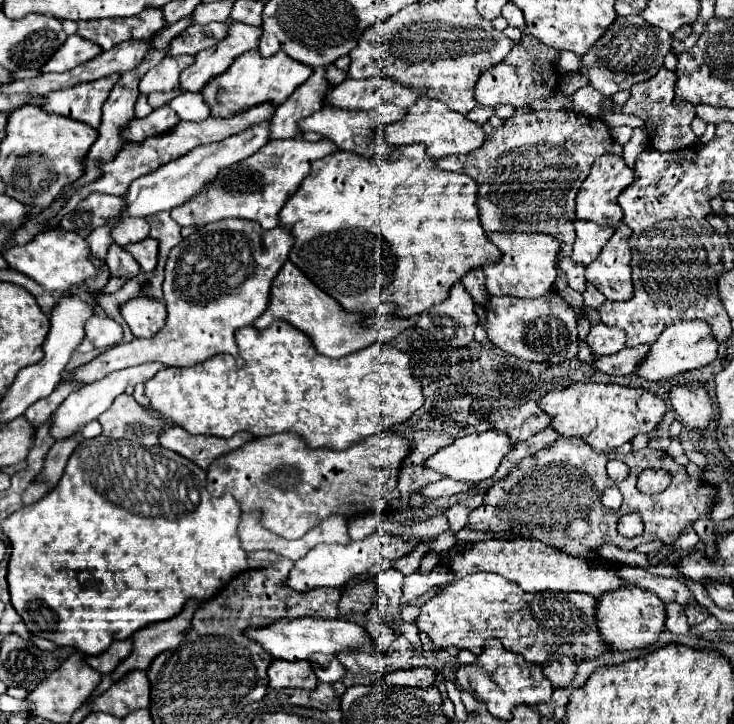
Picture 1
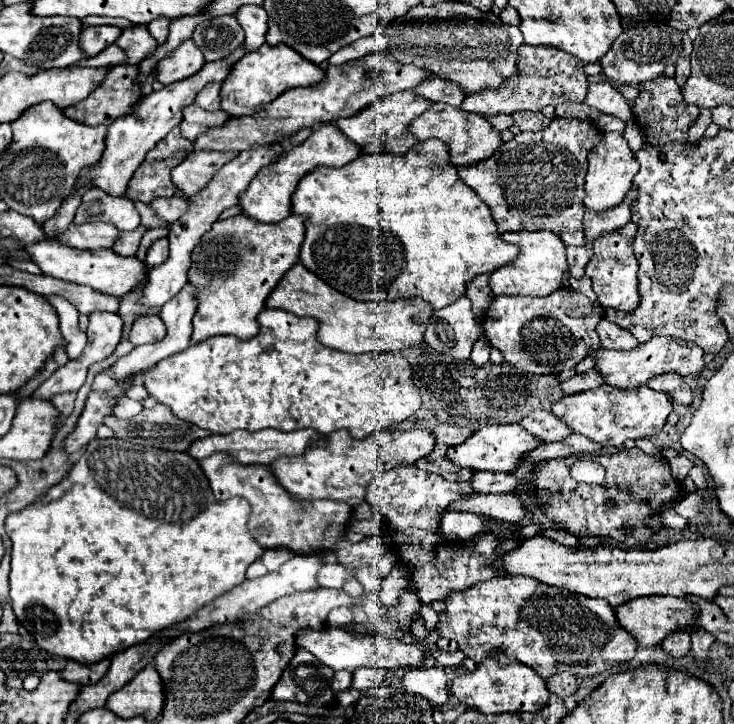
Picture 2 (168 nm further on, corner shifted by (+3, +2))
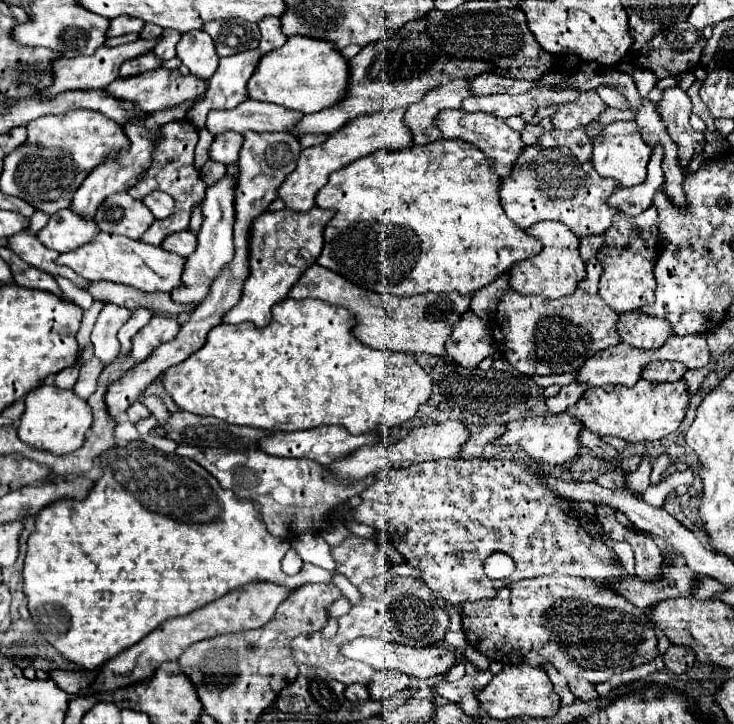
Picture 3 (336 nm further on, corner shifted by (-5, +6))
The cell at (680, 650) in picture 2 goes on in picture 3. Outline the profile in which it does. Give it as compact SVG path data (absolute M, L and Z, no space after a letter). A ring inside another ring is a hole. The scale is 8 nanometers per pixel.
M670 646L664 652L664 666L672 672L672 674L684 674L688 668L692 668L696 662L694 652L690 652L690 648L686 646Z

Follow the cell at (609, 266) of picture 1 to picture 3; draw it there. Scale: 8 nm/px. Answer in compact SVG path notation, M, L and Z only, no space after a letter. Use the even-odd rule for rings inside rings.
M650 206L646 212L642 212L636 218L626 216L622 212L618 212L612 218L612 226L604 234L604 248L598 258L604 268L600 278L600 296L616 314L624 314L654 302L654 290L656 290L654 264L660 246L658 234L660 234L658 214L654 206Z

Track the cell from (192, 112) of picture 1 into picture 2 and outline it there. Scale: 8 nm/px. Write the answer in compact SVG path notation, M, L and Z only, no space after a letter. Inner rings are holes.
M208 84L206 88L202 88L194 100L196 106L200 106L202 110L208 110L208 112L216 112L220 110L220 84Z

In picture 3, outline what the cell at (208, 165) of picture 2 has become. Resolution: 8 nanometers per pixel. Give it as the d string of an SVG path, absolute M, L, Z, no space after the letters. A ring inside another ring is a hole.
M224 132L218 134L214 144L210 146L210 158L222 164L235 164L238 162L238 152L242 146L244 138L238 132Z

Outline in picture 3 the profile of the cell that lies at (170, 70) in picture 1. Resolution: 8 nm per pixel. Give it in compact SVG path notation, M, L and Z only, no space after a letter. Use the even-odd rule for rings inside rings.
M204 30L186 32L186 36L182 36L176 44L176 52L182 64L186 64L196 76L208 80L218 70L220 56L216 54L216 46L210 34L206 34Z

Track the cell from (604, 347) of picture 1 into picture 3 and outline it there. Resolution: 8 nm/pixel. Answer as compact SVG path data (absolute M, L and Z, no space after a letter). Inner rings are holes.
M642 310L622 314L618 320L618 332L622 342L646 350L658 350L674 336L674 328L666 320L648 316Z

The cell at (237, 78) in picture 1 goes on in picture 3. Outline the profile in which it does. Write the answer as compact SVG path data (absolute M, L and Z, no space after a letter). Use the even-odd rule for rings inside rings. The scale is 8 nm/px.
M290 36L282 48L262 56L258 72L250 78L248 92L254 100L310 114L338 104L346 96L348 80L348 60L340 50L334 50L334 44L308 36Z

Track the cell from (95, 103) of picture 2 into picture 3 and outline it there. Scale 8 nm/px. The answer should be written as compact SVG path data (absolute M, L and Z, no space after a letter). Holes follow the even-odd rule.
M160 66L154 72L144 72L142 76L132 76L130 80L118 78L114 80L114 84L110 84L110 88L106 88L106 92L110 92L112 96L118 96L120 100L134 102L144 112L158 112L164 108L174 108L182 102L192 102L202 98L206 94L206 88L208 88L208 80L202 80L200 76L194 76L194 74L182 76L180 70L168 70Z

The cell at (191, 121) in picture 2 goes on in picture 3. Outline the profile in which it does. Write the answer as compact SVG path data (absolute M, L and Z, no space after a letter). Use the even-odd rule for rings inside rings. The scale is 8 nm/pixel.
M246 100L234 110L210 110L206 128L212 134L234 130L244 134L246 130L254 132L284 132L294 138L300 138L298 132L292 134L292 128L302 120L302 112L280 108L276 104L266 104L258 100Z

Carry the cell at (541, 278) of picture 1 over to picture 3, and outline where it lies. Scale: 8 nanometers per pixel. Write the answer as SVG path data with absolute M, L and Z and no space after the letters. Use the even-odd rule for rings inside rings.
M538 222L538 224L530 226L526 232L532 238L540 240L544 244L544 248L538 256L514 264L514 268L510 270L510 288L516 292L522 292L522 294L538 294L538 296L546 296L546 298L570 296L576 290L578 282L586 278L586 264L578 252L580 240L562 222Z

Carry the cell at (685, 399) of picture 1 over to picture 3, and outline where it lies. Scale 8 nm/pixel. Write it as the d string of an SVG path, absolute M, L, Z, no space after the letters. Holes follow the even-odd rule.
M650 362L642 368L642 378L650 382L674 382L680 380L686 366L680 362Z

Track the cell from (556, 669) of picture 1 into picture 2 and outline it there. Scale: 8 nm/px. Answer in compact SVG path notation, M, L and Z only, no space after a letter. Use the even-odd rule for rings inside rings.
M562 672L550 676L550 680L546 680L546 684L548 684L550 692L554 692L554 694L560 696L560 698L572 696L572 694L576 692L576 688L578 688L576 676L572 676L572 674L562 674Z

